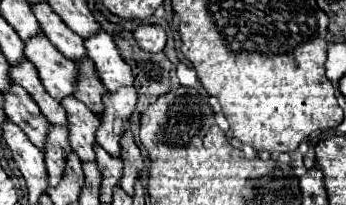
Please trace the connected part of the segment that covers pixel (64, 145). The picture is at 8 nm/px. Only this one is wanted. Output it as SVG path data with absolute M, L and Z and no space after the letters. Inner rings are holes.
M52 126L48 134L48 144L46 144L46 166L48 166L48 176L50 176L50 186L58 186L64 176L66 168L66 156L72 152L70 140L68 140L68 130L60 126Z

